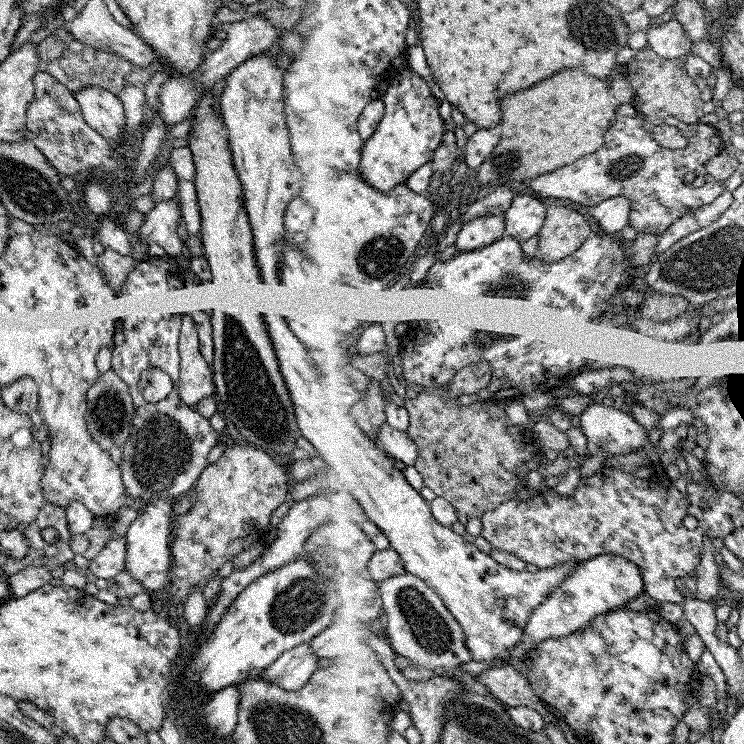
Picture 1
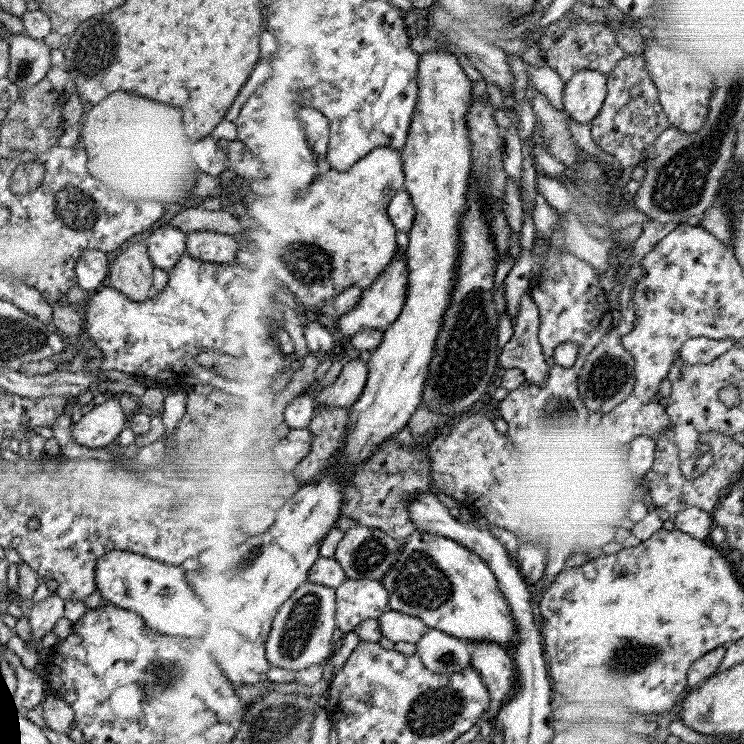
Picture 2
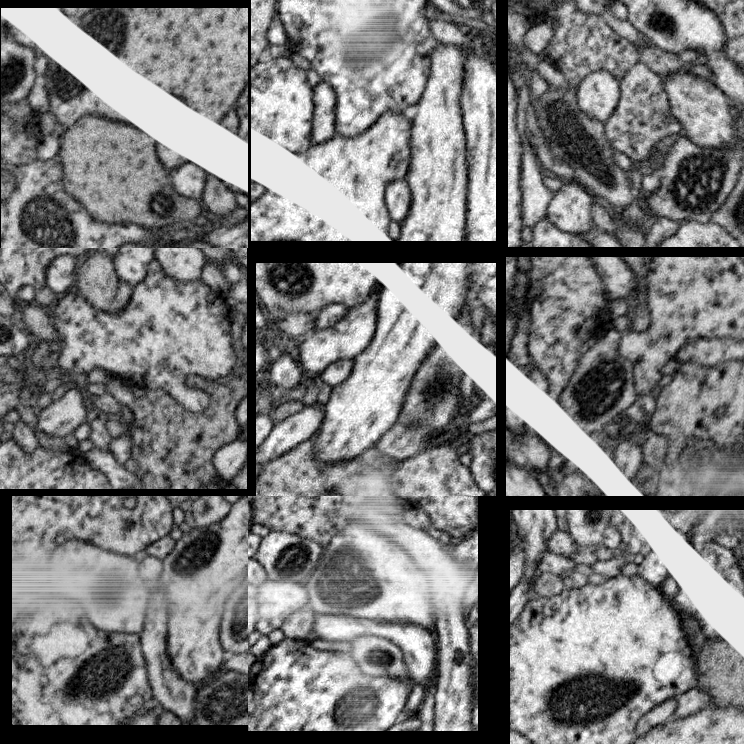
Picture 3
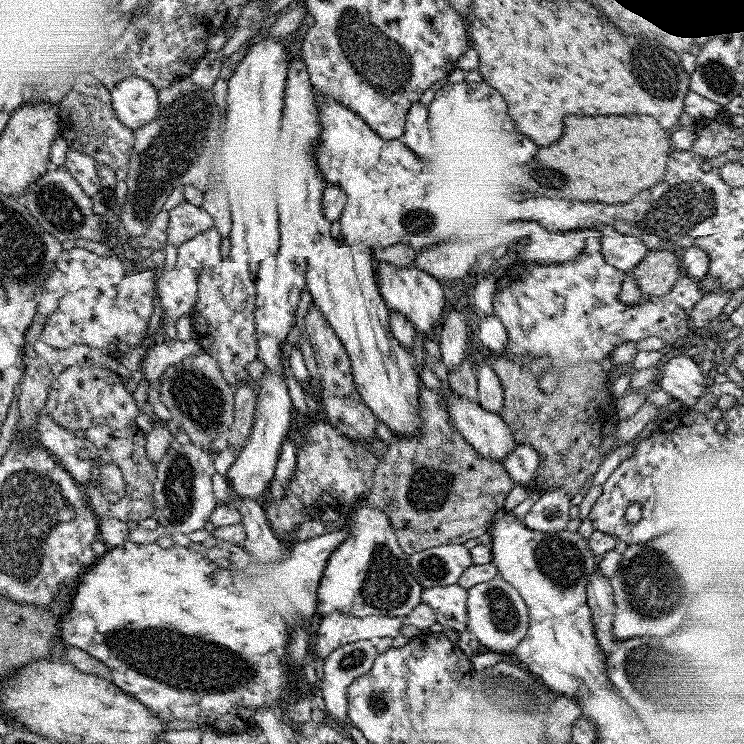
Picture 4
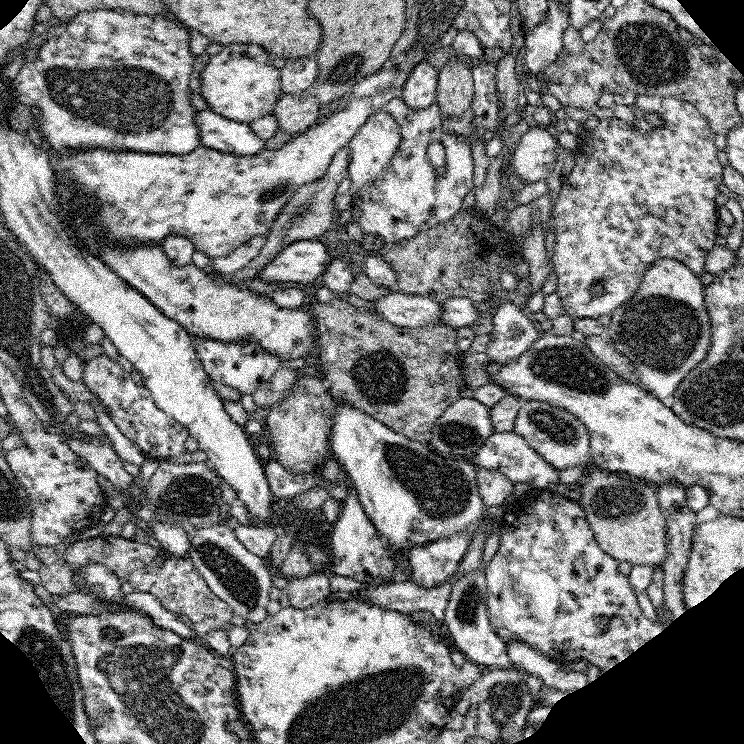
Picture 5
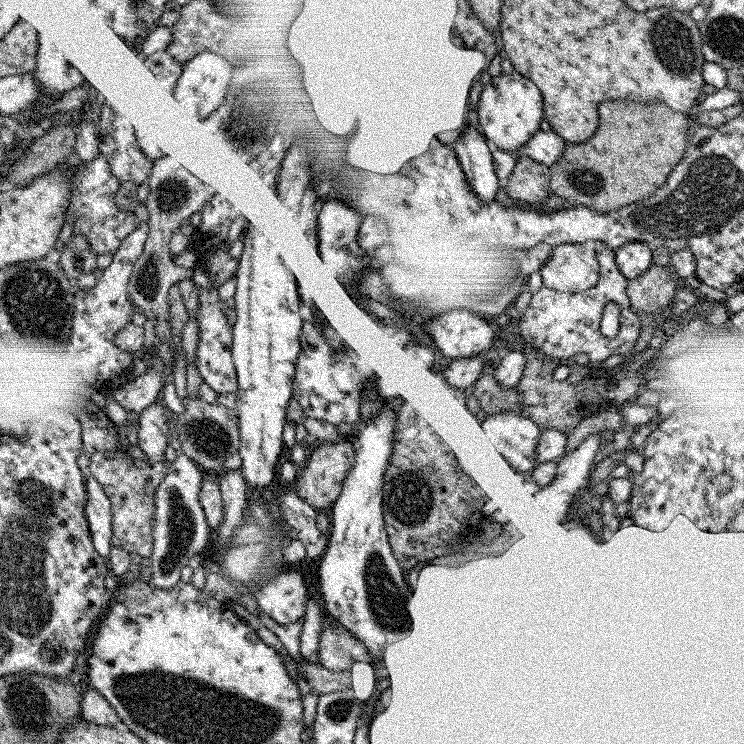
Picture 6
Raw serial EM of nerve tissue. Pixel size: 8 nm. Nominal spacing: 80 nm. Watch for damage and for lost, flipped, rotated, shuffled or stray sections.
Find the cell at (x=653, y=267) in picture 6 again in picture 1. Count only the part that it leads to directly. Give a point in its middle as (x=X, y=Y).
(x=562, y=233)

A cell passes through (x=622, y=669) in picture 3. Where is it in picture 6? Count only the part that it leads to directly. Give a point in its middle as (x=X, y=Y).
(x=198, y=688)

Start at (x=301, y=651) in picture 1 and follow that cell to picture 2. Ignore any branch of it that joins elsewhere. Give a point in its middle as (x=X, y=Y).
(x=442, y=654)

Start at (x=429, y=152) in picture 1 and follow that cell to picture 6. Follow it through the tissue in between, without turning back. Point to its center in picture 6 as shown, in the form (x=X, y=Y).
(x=509, y=108)

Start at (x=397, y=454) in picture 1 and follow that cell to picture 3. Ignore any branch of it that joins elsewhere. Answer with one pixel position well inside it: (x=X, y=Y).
(x=229, y=462)

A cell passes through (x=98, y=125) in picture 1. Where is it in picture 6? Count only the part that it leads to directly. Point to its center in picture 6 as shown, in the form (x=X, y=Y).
(x=203, y=83)

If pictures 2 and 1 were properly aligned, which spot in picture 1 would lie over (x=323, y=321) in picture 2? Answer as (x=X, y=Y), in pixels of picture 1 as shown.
(x=363, y=331)

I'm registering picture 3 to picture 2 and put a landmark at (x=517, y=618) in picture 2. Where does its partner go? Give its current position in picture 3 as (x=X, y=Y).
(x=449, y=617)

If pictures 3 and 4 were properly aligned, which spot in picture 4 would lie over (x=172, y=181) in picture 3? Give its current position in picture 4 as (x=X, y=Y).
(x=544, y=155)

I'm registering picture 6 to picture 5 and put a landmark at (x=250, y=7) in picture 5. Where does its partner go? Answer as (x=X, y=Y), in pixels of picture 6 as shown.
(x=561, y=60)

